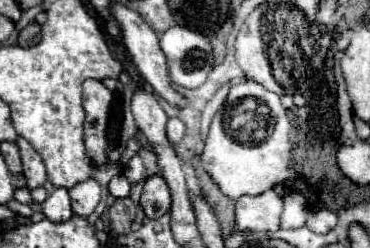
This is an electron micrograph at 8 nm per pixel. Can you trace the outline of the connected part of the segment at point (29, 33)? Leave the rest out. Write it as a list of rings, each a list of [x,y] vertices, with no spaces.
[[[34,22],[34,24],[28,24],[26,28],[22,28],[20,36],[18,36],[18,44],[28,48],[28,46],[34,46],[36,42],[40,40],[40,26]]]

